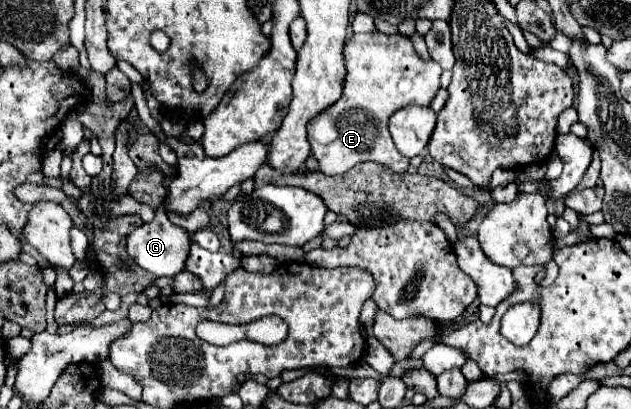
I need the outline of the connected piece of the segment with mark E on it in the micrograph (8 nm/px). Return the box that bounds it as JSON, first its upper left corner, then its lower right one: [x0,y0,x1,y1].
[307,31,443,175]

